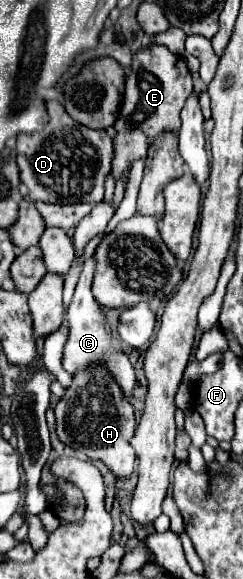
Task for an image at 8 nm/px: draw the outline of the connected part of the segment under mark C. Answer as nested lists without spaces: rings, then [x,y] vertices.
[[[94,257],[92,259],[86,259],[84,263],[84,269],[80,273],[80,279],[78,279],[78,285],[76,285],[76,291],[74,291],[74,297],[72,297],[72,303],[68,305],[68,313],[66,313],[66,321],[70,325],[70,331],[68,331],[68,341],[64,345],[64,355],[62,355],[62,367],[74,375],[76,371],[84,371],[84,369],[90,369],[94,365],[104,365],[106,371],[112,375],[112,379],[118,383],[122,395],[126,399],[132,397],[132,389],[136,385],[136,375],[134,375],[134,367],[128,359],[128,355],[116,347],[110,339],[110,333],[106,331],[106,317],[104,317],[104,311],[100,305],[96,305],[96,299],[92,297],[92,271],[94,271]]]

